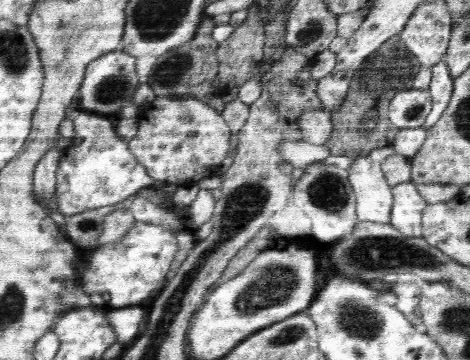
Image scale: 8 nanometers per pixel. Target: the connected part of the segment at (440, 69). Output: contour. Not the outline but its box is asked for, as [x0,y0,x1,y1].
[423,60,453,131]

